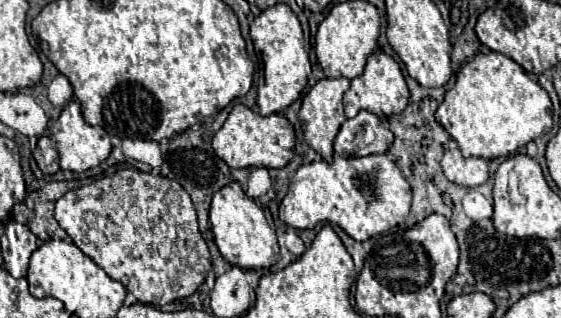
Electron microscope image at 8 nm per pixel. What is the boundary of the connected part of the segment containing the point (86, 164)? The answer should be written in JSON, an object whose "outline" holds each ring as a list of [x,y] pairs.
{"outline":[[[70,100],[66,104],[66,108],[62,110],[60,118],[52,124],[52,138],[58,146],[60,168],[70,170],[70,172],[84,172],[84,170],[100,166],[110,156],[110,150],[112,150],[110,136],[106,134],[106,130],[100,126],[90,126],[84,122],[78,100]]]}

